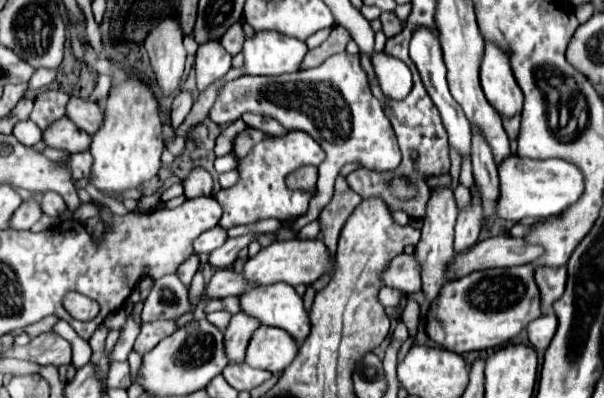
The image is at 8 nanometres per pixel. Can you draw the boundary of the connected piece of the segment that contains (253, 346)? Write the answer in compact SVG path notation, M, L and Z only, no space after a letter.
M262 325L250 337L244 361L250 367L280 373L294 361L296 353L298 353L296 341L284 329Z

